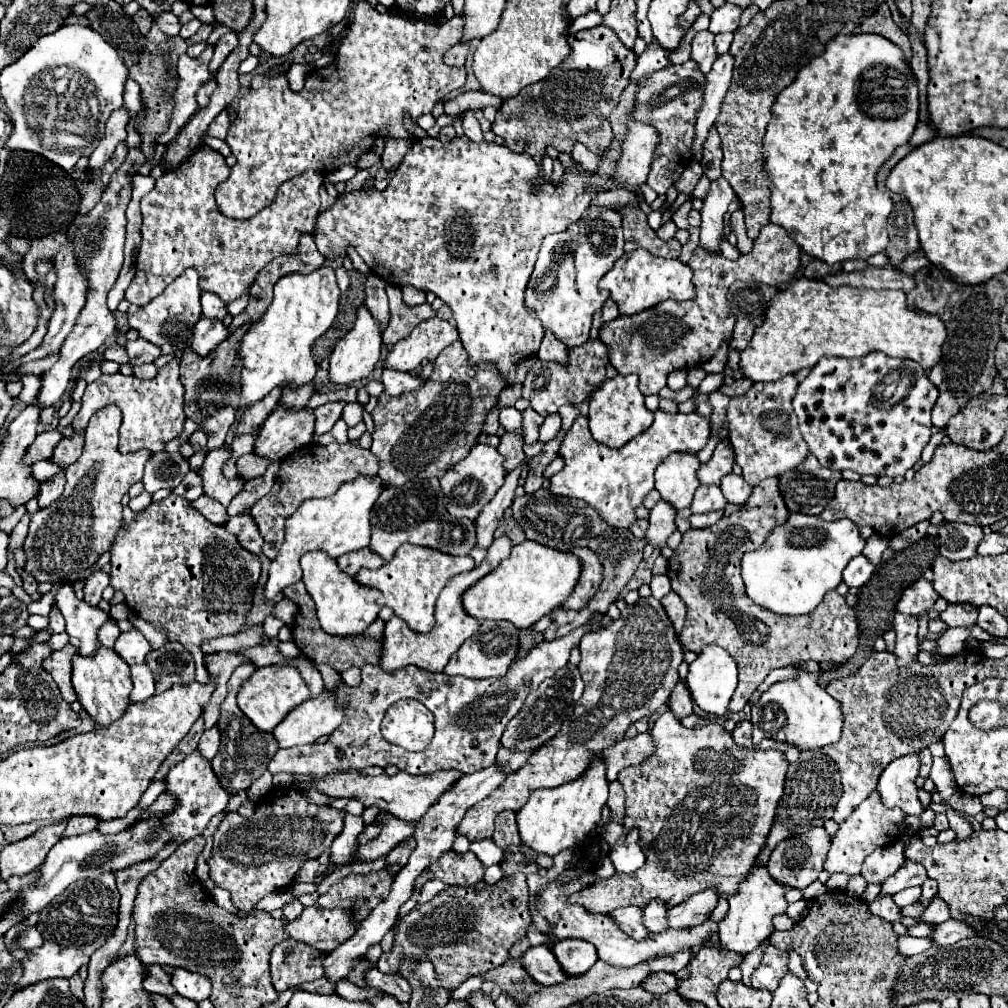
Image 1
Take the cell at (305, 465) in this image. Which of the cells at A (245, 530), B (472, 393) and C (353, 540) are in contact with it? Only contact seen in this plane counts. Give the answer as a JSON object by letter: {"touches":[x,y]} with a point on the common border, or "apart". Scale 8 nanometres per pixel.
{"A":{"touches":[258,530]},"B":{"touches":[378,458]},"C":{"touches":[315,498]}}

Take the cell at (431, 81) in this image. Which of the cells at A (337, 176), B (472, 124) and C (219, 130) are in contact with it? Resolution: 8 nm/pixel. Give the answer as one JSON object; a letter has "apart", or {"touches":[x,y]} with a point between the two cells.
{"A":{"touches":[341,166]},"B":"apart","C":{"touches":[227,131]}}

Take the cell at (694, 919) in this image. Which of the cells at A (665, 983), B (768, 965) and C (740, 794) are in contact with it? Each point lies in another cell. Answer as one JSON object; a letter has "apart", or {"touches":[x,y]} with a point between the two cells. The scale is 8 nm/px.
{"A":"apart","B":"apart","C":{"touches":[696,893]}}

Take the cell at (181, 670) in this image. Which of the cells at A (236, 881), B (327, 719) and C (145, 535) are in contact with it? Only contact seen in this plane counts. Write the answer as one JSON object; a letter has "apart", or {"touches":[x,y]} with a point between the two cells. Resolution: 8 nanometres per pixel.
{"A":"apart","B":"apart","C":{"touches":[190,654]}}

